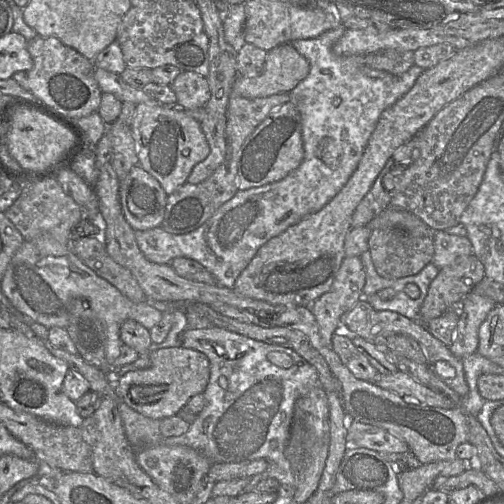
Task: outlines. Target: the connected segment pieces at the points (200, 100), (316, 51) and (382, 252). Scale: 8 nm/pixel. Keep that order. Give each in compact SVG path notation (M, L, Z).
M182 71L171 83L177 98L177 106L183 110L204 107L211 97L206 77L195 72Z
M339 26L315 38L290 42L310 65L307 77L289 92L290 102L295 105L301 117L304 159L299 167L279 181L247 190L238 190L204 224L189 233L171 234L161 227L135 231L138 247L147 260L157 264L170 264L177 257L190 258L211 272L217 284L233 288L239 275L262 245L306 216L319 211L337 195L355 171L381 113L402 98L425 71L413 65L402 74L393 74L385 78L369 78L361 71L362 65L365 64L364 55L337 56L332 52L334 43L345 31L343 26Z
M373 229L369 251L377 273L384 278L418 274L433 262L434 236L416 237L398 229Z

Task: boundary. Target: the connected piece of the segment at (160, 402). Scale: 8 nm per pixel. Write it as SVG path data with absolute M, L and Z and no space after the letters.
M183 347L162 348L149 352L151 365L145 369L127 371L113 378L118 397L138 413L161 420L177 415L189 399L203 393L210 377L207 356Z

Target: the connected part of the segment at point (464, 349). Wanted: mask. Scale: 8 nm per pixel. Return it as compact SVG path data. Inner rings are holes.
M474 292L462 300L456 335L450 346L457 358L462 359L478 351L479 328L496 305L491 298Z

